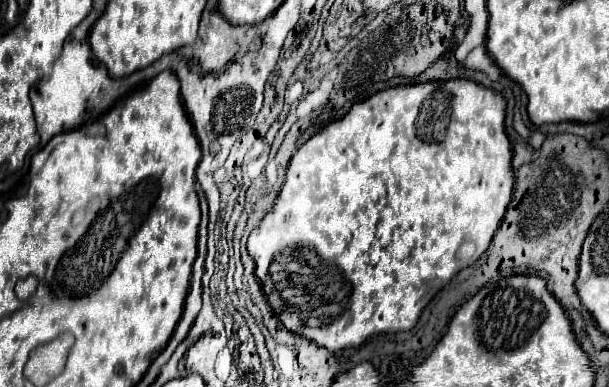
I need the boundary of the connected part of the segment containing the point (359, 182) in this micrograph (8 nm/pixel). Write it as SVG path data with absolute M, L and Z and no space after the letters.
M444 80L386 88L364 102L358 102L346 116L328 124L324 130L304 142L290 158L286 170L286 182L262 222L248 236L248 254L256 262L256 276L262 284L262 292L268 298L278 320L294 334L300 334L318 346L328 350L342 350L360 346L368 336L380 332L412 330L418 322L422 308L466 266L474 264L490 246L496 228L500 226L504 212L512 198L514 174L512 174L512 146L504 132L506 100L502 94L484 88L472 80Z

